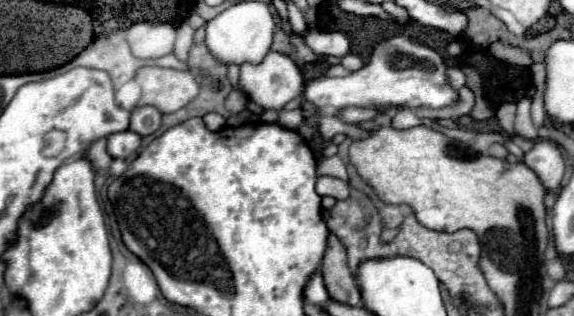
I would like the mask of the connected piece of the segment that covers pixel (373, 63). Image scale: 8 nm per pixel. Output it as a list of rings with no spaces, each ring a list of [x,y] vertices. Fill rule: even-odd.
[[[395,34],[393,38],[385,38],[385,42],[379,42],[373,48],[367,64],[357,72],[351,72],[345,78],[309,80],[305,84],[305,98],[317,108],[331,106],[335,110],[349,106],[439,110],[457,104],[459,92],[449,86],[447,64],[439,52],[405,34]]]

